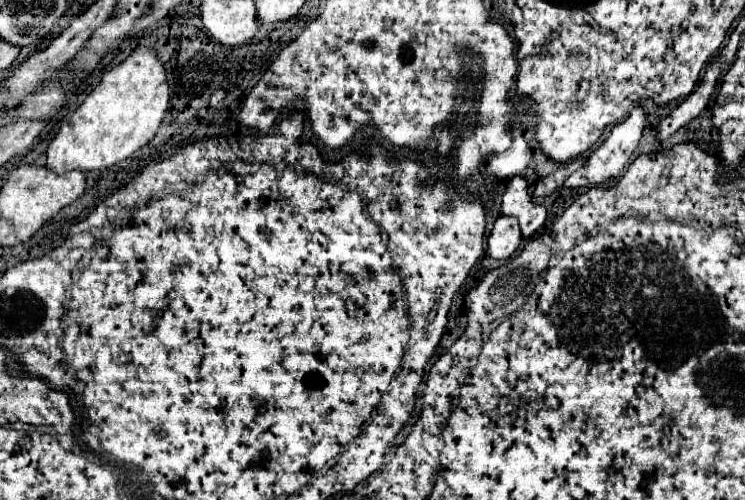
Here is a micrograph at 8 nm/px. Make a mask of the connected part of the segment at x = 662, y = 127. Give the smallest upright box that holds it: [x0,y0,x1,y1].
[659,62,723,140]

